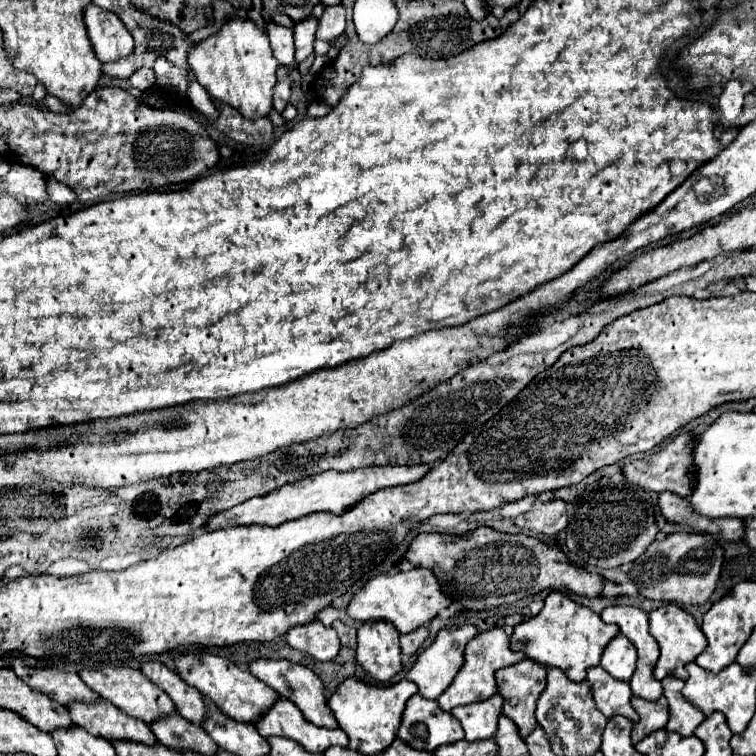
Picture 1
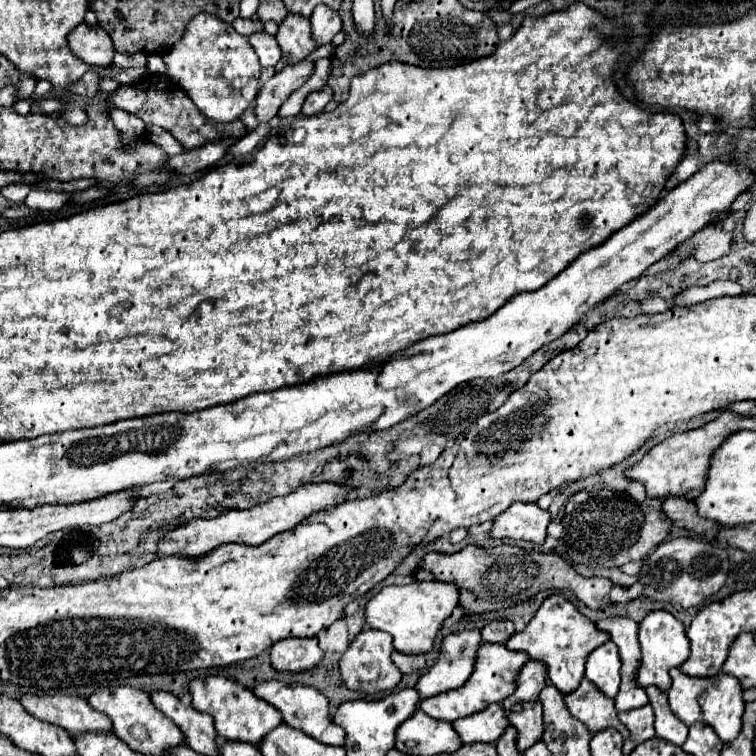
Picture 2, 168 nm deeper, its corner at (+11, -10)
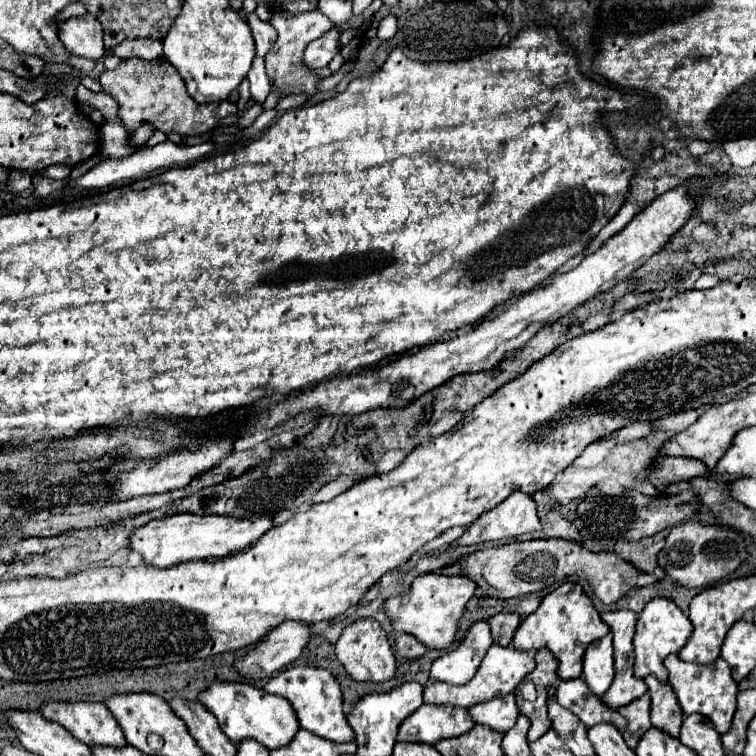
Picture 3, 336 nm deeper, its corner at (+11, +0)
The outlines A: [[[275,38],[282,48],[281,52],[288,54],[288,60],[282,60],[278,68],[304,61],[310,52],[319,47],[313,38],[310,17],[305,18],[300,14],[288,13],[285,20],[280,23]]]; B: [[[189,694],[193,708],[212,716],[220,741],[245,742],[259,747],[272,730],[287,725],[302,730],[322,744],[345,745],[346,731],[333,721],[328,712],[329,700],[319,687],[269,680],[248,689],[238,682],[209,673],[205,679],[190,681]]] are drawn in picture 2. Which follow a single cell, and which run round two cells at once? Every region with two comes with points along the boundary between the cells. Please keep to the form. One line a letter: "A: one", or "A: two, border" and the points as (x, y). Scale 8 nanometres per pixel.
A: one
B: two, border (253, 689), (253, 693), (256, 696), (273, 705), (280, 712), (283, 724)

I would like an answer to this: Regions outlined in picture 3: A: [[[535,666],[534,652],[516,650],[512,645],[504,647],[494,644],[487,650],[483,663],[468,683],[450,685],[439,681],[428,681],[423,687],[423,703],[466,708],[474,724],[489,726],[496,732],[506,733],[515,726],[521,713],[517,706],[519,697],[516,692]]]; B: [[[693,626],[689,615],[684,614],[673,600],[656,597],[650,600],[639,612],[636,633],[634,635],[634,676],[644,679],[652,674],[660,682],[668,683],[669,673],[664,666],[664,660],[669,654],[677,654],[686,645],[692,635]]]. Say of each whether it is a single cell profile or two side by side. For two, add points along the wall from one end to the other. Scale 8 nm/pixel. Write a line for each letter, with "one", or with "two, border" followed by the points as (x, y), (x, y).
A: two, border (515, 693), (495, 695), (485, 701), (474, 703), (467, 709)
B: one

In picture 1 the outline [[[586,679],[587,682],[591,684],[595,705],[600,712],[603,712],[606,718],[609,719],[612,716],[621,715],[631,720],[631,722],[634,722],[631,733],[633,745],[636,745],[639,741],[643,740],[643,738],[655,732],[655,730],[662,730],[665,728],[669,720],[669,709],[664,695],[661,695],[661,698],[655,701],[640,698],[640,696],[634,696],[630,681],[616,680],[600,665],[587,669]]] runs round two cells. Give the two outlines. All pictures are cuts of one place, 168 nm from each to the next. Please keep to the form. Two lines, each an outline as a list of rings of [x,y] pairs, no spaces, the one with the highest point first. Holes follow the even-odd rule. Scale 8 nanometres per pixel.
[[[600,665],[587,669],[586,679],[591,684],[595,705],[606,718],[621,715],[634,723],[640,720],[630,703],[634,696],[630,681],[616,680]]]
[[[661,695],[661,698],[655,701],[633,696],[630,703],[640,719],[634,723],[632,729],[631,740],[633,745],[636,745],[643,738],[655,732],[655,730],[665,728],[669,720],[669,709],[664,695]]]

